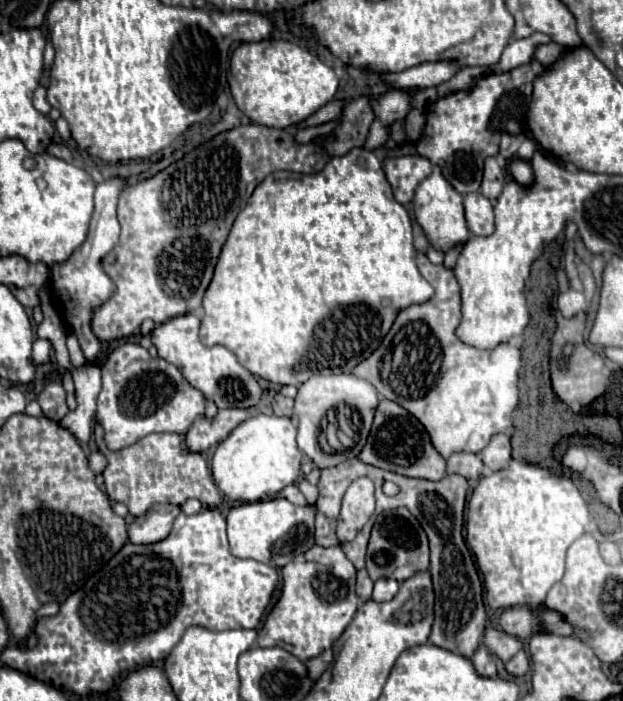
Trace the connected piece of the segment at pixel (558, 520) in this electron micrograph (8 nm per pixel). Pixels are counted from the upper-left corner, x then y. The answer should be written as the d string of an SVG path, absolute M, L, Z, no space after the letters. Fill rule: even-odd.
M511 461L507 469L499 469L491 475L483 475L469 499L469 505L467 505L467 535L465 535L465 541L467 545L471 545L471 551L475 553L475 559L477 559L477 565L483 573L483 581L485 581L485 591L487 591L487 603L491 609L507 609L507 607L513 607L513 605L539 605L541 601L545 601L545 595L547 591L563 577L563 571L565 571L565 551L567 547L585 533L585 525L591 521L591 515L589 515L589 509L579 493L579 489L575 487L575 483L567 477L557 477L553 475L551 471L545 471L537 465L531 465L531 463L525 463L525 461Z

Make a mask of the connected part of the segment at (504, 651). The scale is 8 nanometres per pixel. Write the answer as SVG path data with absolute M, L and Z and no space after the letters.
M493 627L485 629L485 633L483 633L483 645L493 655L497 655L501 661L509 661L523 647L523 643L517 641L517 637L509 637L505 631L493 629Z

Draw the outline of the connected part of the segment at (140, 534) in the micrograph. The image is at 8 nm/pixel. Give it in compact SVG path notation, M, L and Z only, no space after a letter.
M147 513L129 525L129 541L137 545L151 545L167 539L175 521L175 513Z

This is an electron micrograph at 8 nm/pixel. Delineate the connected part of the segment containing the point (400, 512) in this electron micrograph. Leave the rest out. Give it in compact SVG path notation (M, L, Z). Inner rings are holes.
M391 509L383 511L371 531L371 541L367 549L367 573L373 581L381 577L397 579L399 583L409 579L415 571L429 569L429 545L427 535L419 521L405 509Z

